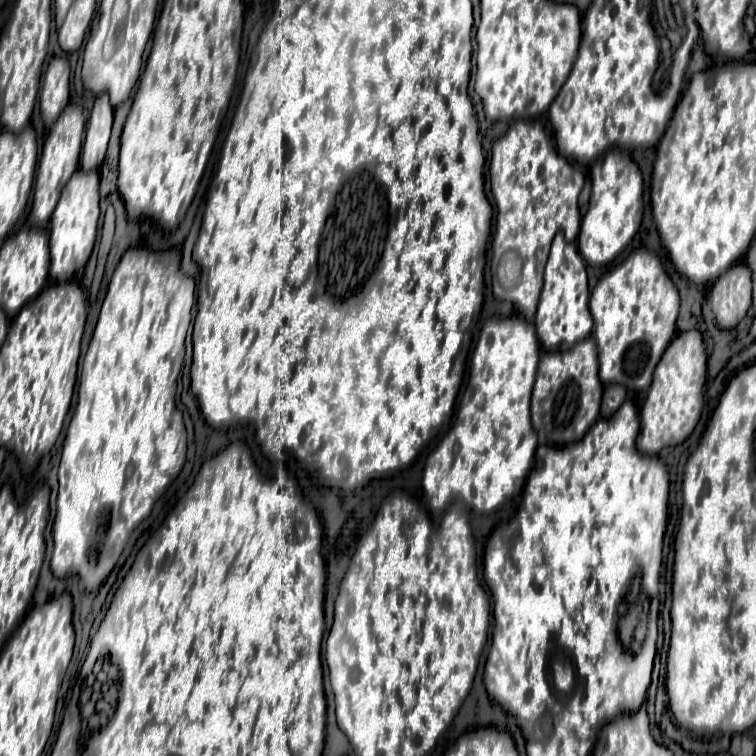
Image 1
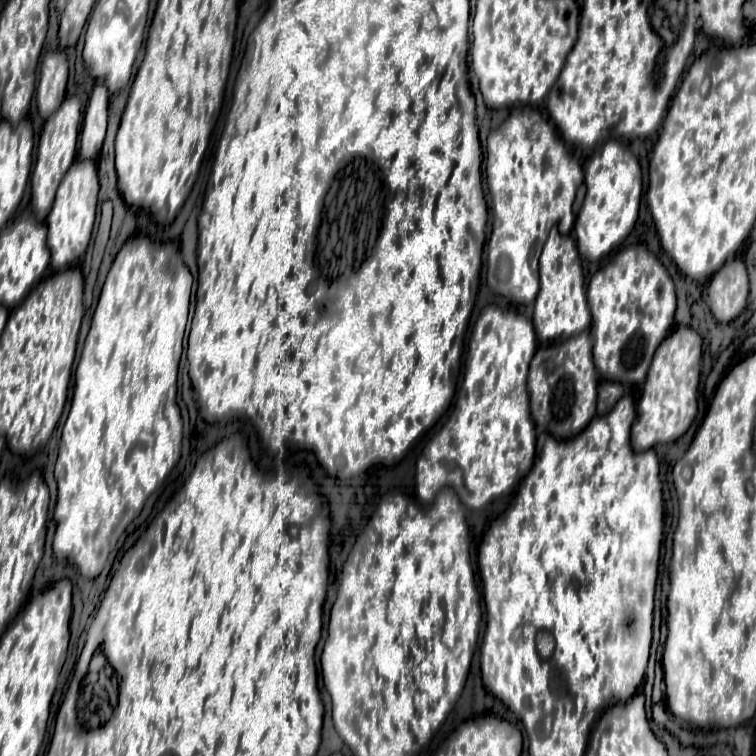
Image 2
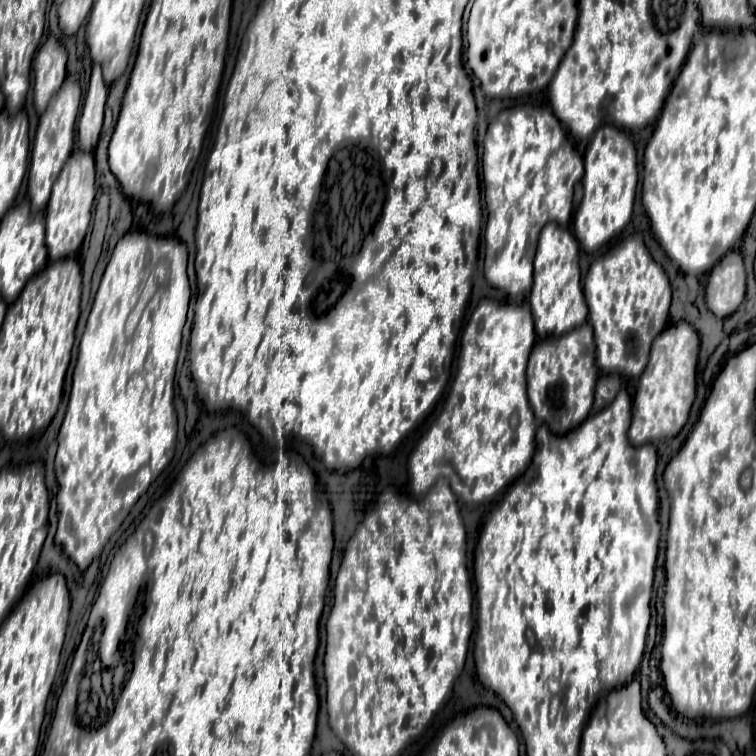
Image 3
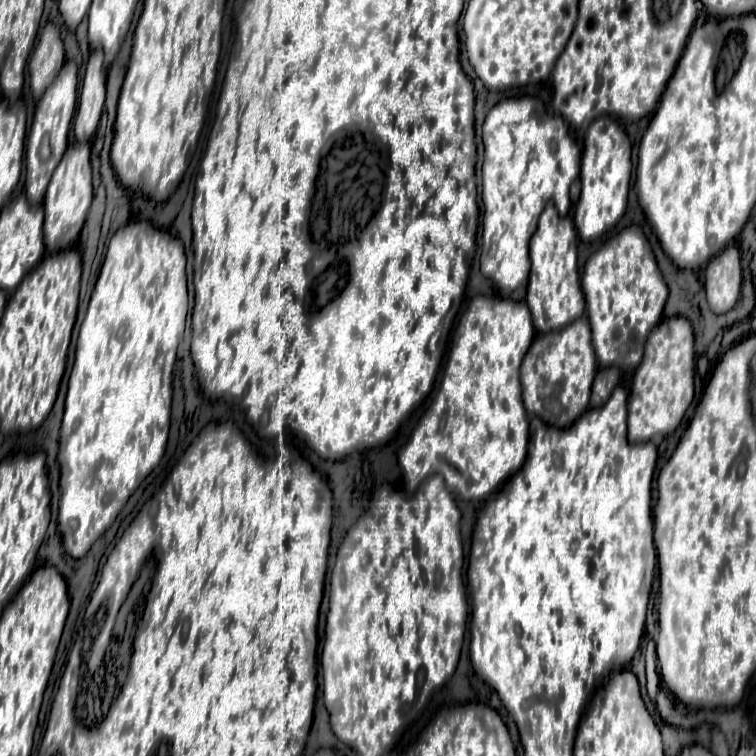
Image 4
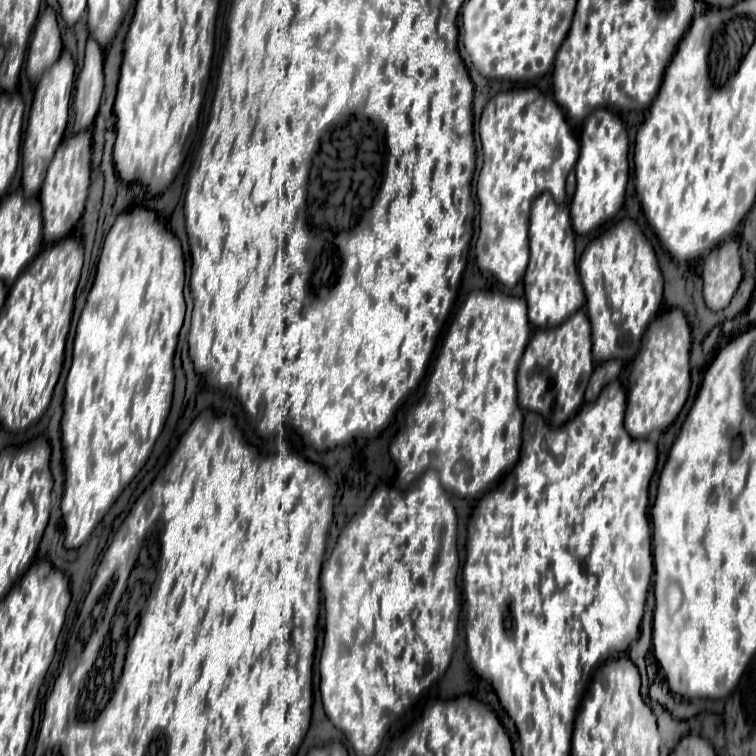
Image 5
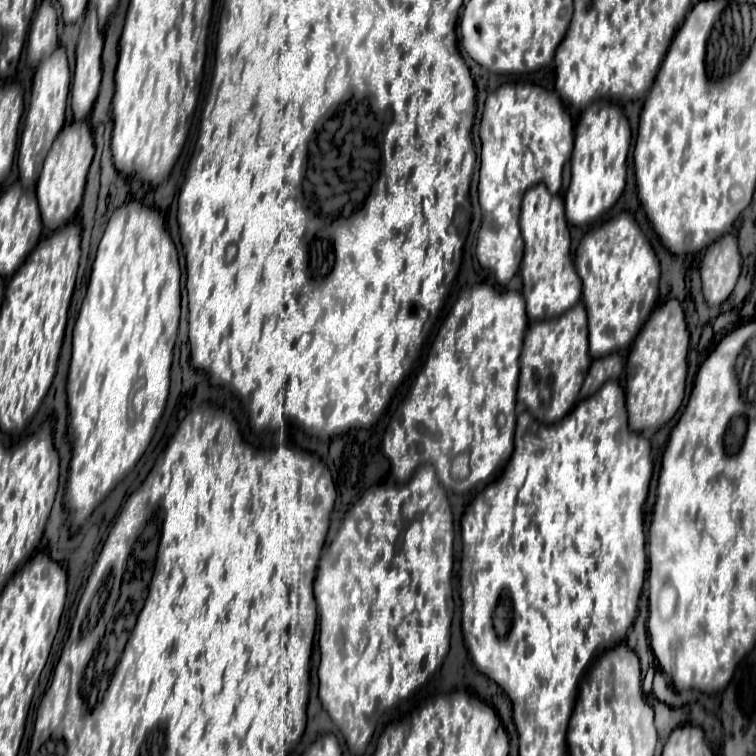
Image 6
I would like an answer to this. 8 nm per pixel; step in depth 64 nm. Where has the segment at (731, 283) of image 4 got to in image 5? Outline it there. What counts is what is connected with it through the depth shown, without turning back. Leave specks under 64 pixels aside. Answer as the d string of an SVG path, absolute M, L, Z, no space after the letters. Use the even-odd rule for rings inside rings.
M734 238L720 244L720 248L714 248L702 260L702 280L706 306L710 310L726 308L742 280L742 262Z

